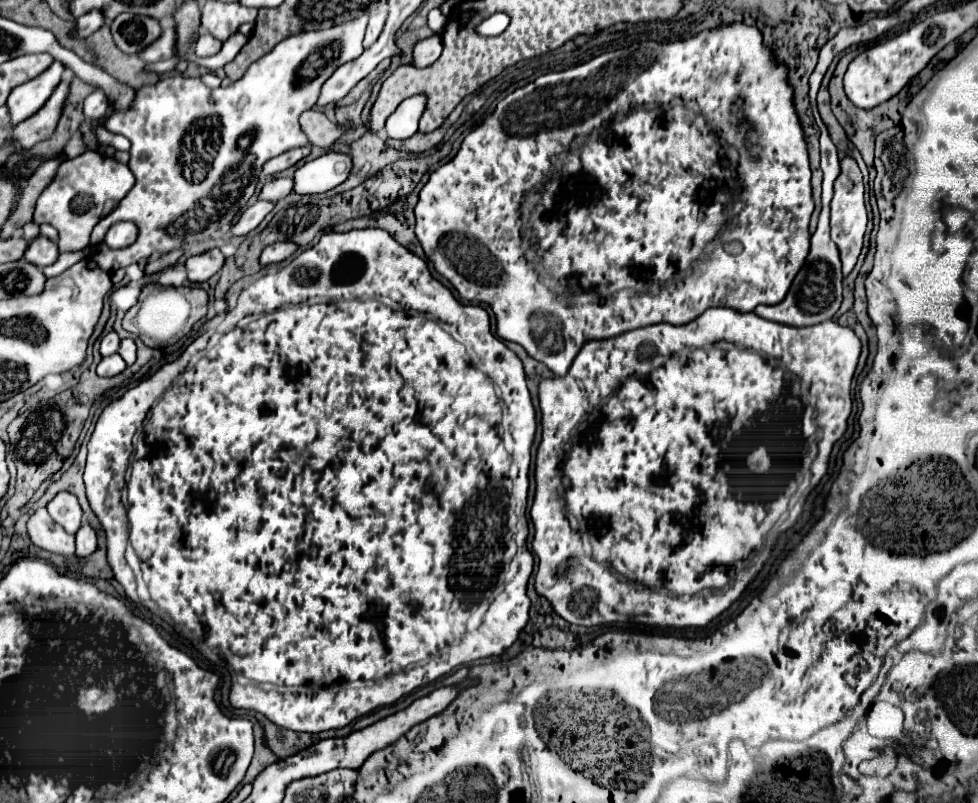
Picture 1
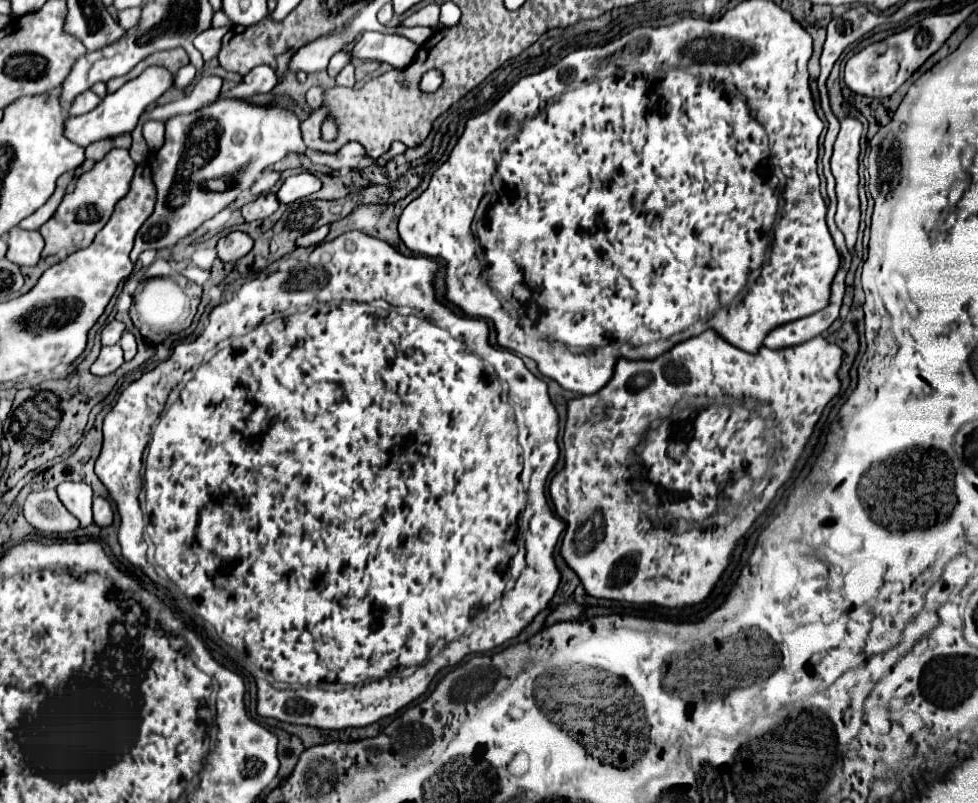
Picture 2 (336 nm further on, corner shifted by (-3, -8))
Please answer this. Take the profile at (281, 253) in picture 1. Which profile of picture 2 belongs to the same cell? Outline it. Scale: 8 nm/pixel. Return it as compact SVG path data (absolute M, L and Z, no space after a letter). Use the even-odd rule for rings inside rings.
M323 226L319 230L313 230L313 232L307 232L305 236L301 236L297 240L297 246L317 246L325 240L325 236L329 234L329 226Z

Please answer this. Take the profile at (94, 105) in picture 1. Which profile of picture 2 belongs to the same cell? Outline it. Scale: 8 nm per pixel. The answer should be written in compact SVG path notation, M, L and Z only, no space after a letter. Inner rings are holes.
M87 90L87 92L79 94L79 96L73 100L73 104L69 106L69 116L81 116L81 114L87 114L87 112L91 112L99 102L101 102L101 98L99 98L95 92Z

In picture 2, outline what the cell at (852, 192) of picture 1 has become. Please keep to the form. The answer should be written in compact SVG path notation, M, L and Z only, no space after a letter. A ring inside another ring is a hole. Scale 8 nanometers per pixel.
M845 116L841 120L841 130L837 134L837 140L833 144L833 156L831 156L831 170L833 176L837 180L837 214L835 214L835 222L837 228L843 232L847 248L853 252L855 240L857 240L857 228L859 228L859 194L857 194L857 186L859 186L859 140L861 140L861 132L863 132L863 124L853 118L853 116Z

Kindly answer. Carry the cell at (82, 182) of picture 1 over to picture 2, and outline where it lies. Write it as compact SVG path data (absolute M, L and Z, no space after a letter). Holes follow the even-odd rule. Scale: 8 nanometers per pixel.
M113 148L111 152L107 152L107 156L103 160L99 160L95 164L95 168L91 172L85 172L77 180L75 190L71 194L65 194L57 212L39 228L39 232L45 240L43 256L53 256L63 250L71 254L71 252L77 252L77 250L89 246L93 242L93 238L97 236L97 232L111 218L115 204L127 194L135 168L137 168L137 164L131 160L129 150Z

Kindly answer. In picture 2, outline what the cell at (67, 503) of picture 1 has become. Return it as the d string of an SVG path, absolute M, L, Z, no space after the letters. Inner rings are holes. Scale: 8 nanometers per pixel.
M63 482L57 486L57 494L59 494L59 500L65 504L65 508L75 518L79 518L83 528L93 522L93 514L91 514L93 490L89 484L85 484L85 482Z

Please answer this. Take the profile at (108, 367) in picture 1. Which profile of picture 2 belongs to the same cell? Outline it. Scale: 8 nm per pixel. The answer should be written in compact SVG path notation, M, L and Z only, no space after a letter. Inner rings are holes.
M103 346L97 360L91 364L91 374L95 376L107 376L115 372L123 364L123 352L121 348L115 346Z

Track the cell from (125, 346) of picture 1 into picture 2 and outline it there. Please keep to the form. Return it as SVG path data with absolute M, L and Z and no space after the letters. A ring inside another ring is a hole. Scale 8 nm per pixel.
M123 332L121 340L119 340L119 346L123 348L123 358L125 360L131 360L135 354L137 354L137 342L135 342L135 336L131 332Z

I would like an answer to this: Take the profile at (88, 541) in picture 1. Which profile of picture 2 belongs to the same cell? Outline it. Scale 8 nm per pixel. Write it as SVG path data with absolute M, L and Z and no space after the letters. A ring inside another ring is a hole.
M103 496L93 498L93 520L99 526L109 526L113 522L113 506L107 498Z

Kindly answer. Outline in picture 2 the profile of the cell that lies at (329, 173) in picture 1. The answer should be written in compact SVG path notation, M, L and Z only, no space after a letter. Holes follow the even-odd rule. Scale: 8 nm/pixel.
M301 172L295 176L289 176L283 186L277 192L279 204L291 204L303 196L309 196L321 188L321 180L309 172Z

